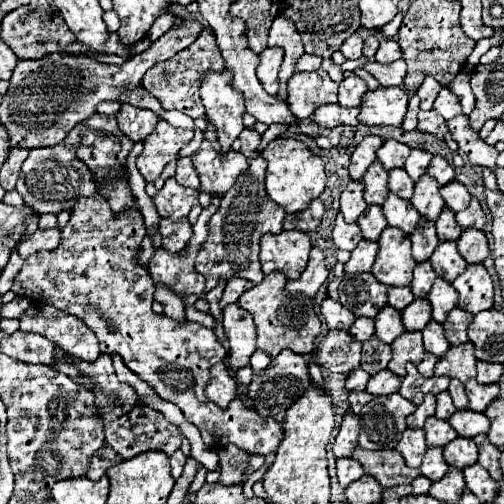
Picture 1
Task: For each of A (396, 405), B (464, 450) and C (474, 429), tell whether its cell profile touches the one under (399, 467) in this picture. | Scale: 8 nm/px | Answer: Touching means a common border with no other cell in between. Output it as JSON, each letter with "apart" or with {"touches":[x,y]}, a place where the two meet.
{"A":{"touches":[375,450]},"B":"apart","C":"apart"}

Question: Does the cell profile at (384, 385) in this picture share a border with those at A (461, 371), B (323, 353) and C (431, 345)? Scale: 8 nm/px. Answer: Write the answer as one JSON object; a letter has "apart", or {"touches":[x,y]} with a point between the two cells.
{"A":"apart","B":"apart","C":"apart"}

